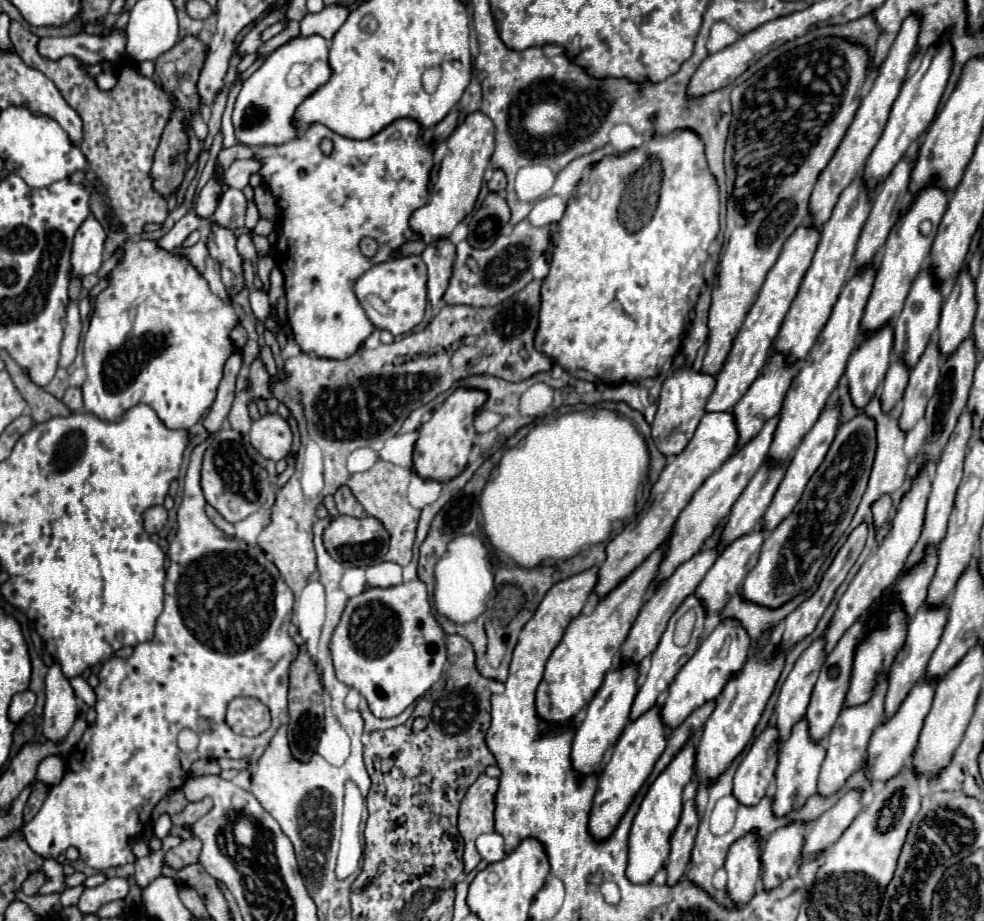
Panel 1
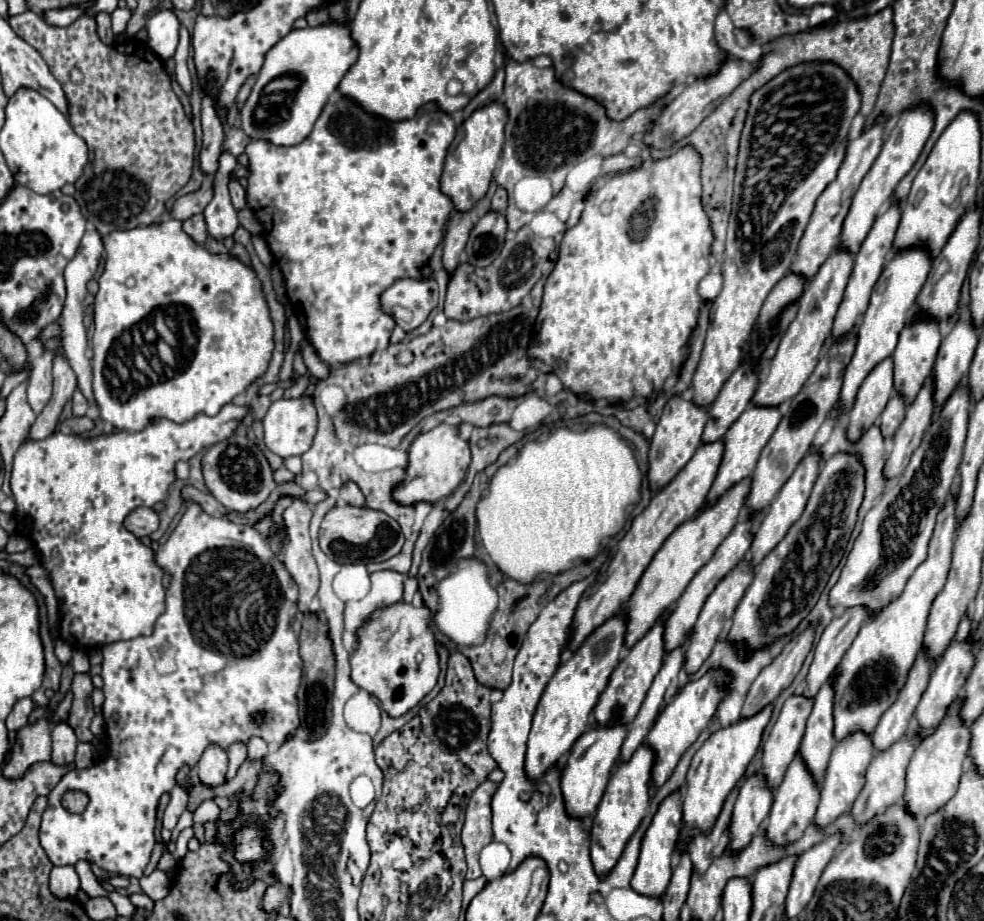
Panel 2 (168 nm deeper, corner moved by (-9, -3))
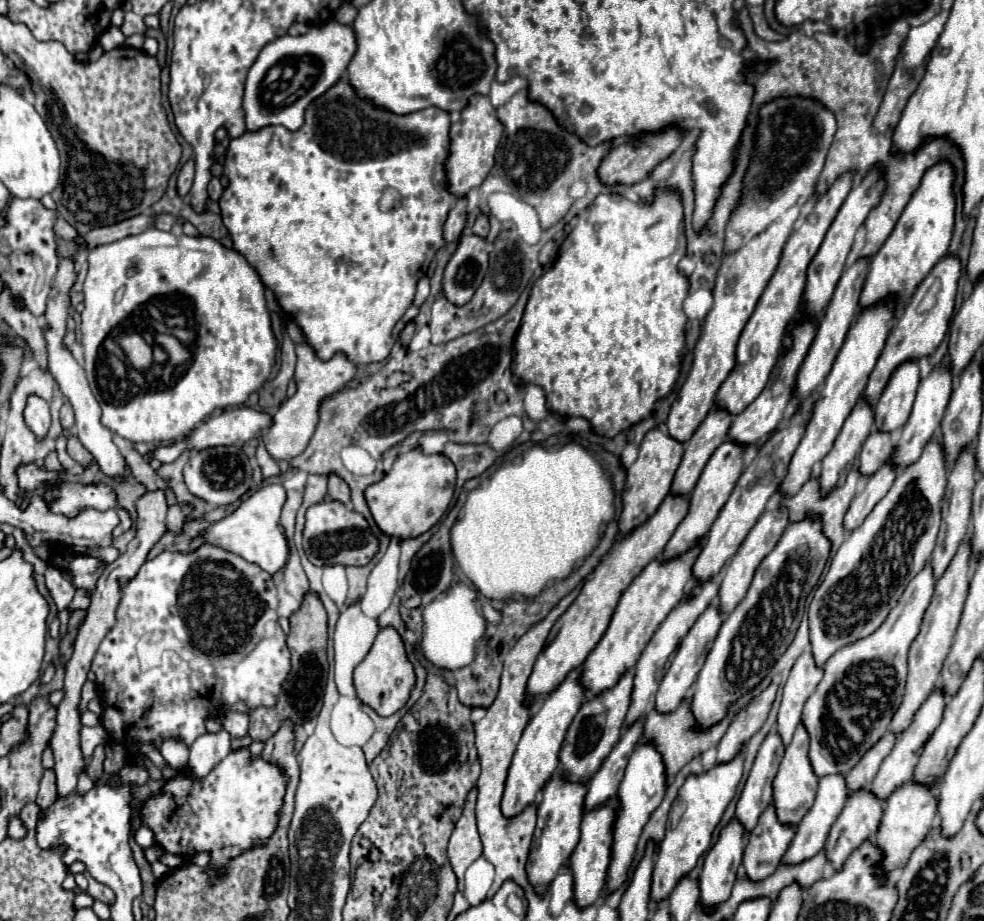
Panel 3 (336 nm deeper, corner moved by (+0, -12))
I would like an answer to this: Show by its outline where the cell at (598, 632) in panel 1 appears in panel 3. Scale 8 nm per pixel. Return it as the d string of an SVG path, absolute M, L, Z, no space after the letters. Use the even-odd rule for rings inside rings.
M583 668L571 670L567 678L545 698L541 710L529 720L527 728L523 730L523 736L513 754L513 762L505 782L505 794L501 802L501 812L505 812L505 816L515 816L517 812L523 812L525 806L533 804L537 792L559 768L559 750L565 740L565 732L585 700L585 686L581 684L581 676L583 676Z

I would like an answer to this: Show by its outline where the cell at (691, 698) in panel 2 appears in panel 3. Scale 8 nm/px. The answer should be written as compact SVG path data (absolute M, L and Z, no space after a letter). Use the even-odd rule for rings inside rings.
M649 740L645 744L639 744L631 758L629 764L625 768L625 776L623 782L619 786L619 814L615 820L615 832L613 832L613 852L611 852L611 866L609 866L609 880L607 880L607 892L609 888L619 888L625 878L627 878L627 868L633 862L633 854L635 854L635 846L637 840L641 836L643 826L647 824L651 812L657 808L657 804L661 804L665 792L667 792L667 768L663 762L661 752L655 748L655 744Z

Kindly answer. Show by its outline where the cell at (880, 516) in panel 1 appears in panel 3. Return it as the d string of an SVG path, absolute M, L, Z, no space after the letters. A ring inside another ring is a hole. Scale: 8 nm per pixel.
M931 438L921 458L897 472L893 488L841 544L809 606L809 632L817 664L823 666L835 650L873 634L883 624L909 580L921 572L939 532L947 474L943 444Z

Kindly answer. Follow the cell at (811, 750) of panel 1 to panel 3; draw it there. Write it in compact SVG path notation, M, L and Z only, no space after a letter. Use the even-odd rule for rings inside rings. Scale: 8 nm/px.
M769 804L767 810L759 816L759 824L749 832L743 866L745 874L751 880L763 880L781 864L791 840L795 836L795 828L791 824L781 824L775 812L775 806Z

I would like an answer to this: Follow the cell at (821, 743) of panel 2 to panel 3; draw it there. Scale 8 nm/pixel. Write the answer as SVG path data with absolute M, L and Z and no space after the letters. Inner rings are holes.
M801 722L795 730L791 744L785 750L779 772L773 780L773 804L777 808L779 820L783 824L797 826L801 822L801 818L807 814L807 810L813 806L815 792L817 792L817 776L815 776L815 772L811 768L811 760L809 760L809 734Z

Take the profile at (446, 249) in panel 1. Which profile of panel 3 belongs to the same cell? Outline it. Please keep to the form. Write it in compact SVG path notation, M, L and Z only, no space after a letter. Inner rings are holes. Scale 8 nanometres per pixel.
M459 198L457 204L451 208L445 224L443 224L443 238L445 244L457 244L461 232L467 222L467 198Z

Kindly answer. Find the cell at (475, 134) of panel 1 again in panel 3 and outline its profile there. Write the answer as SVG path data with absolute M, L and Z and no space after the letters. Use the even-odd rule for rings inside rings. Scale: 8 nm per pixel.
M473 96L469 104L461 110L461 122L451 124L451 144L449 156L445 158L445 178L449 192L463 198L471 188L477 188L489 170L495 164L495 150L499 146L499 138L503 134L503 124L497 118L497 112L487 96Z

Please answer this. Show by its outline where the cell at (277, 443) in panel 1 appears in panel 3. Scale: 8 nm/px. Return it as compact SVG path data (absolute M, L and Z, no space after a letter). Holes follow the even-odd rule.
M305 342L297 344L295 352L297 352L297 370L295 370L297 392L279 406L279 410L271 418L271 426L265 432L265 448L271 454L271 458L277 462L279 460L291 460L307 448L311 436L315 434L315 426L319 420L319 416L317 416L319 402L325 396L347 386L355 374L355 366L343 354L333 356L329 362L321 362L317 358L317 354Z

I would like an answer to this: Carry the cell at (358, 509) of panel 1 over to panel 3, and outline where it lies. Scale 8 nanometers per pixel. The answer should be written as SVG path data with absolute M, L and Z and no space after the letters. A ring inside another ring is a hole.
M335 474L329 476L329 498L331 500L339 500L343 504L347 504L351 500L349 486L339 476L335 476Z

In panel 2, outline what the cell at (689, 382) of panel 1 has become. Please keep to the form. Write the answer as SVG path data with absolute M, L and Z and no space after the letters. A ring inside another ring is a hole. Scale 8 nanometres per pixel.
M680 395L672 397L666 403L664 413L656 425L654 437L650 439L650 451L648 451L648 483L652 491L660 491L664 485L668 485L676 477L676 473L692 459L694 451L700 445L706 419L708 419L706 409L696 407L690 401L684 401Z

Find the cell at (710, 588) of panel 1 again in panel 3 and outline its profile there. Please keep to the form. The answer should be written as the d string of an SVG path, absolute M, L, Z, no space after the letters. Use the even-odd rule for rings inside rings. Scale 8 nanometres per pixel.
M711 604L711 606L707 606L707 610L697 618L697 622L693 624L693 628L687 632L687 636L685 636L683 642L679 644L679 650L677 650L673 662L671 662L671 668L667 670L665 678L663 678L661 684L659 684L657 704L655 704L655 708L657 708L659 712L671 712L671 710L675 710L677 704L687 696L689 688L693 686L693 682L697 680L697 674L699 674L701 668L703 668L705 656L709 654L709 648L713 646L713 640L715 640L715 636L717 636L717 632L719 632L721 624L723 624L723 616L721 616L719 606L717 606L717 604Z

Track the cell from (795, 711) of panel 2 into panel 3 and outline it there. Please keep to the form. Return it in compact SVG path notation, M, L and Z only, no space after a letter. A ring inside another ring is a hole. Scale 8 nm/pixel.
M777 730L769 732L763 744L759 746L753 768L749 772L749 778L737 802L735 816L741 820L741 824L747 830L755 828L761 812L773 800L773 780L777 776L783 752L785 752L785 746L779 732Z

